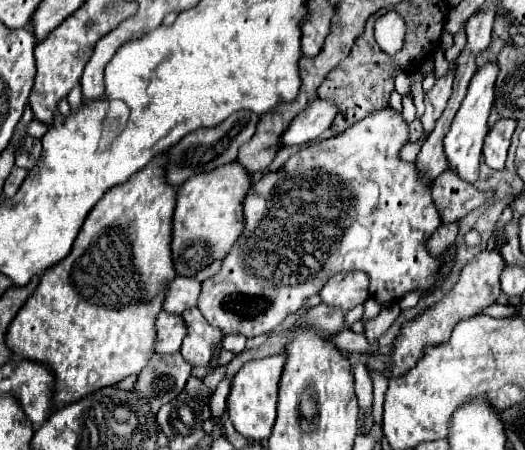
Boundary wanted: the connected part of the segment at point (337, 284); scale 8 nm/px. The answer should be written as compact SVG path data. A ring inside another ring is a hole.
M364 271L358 273L336 273L320 291L322 303L340 307L344 311L354 309L356 305L368 299L368 275Z

